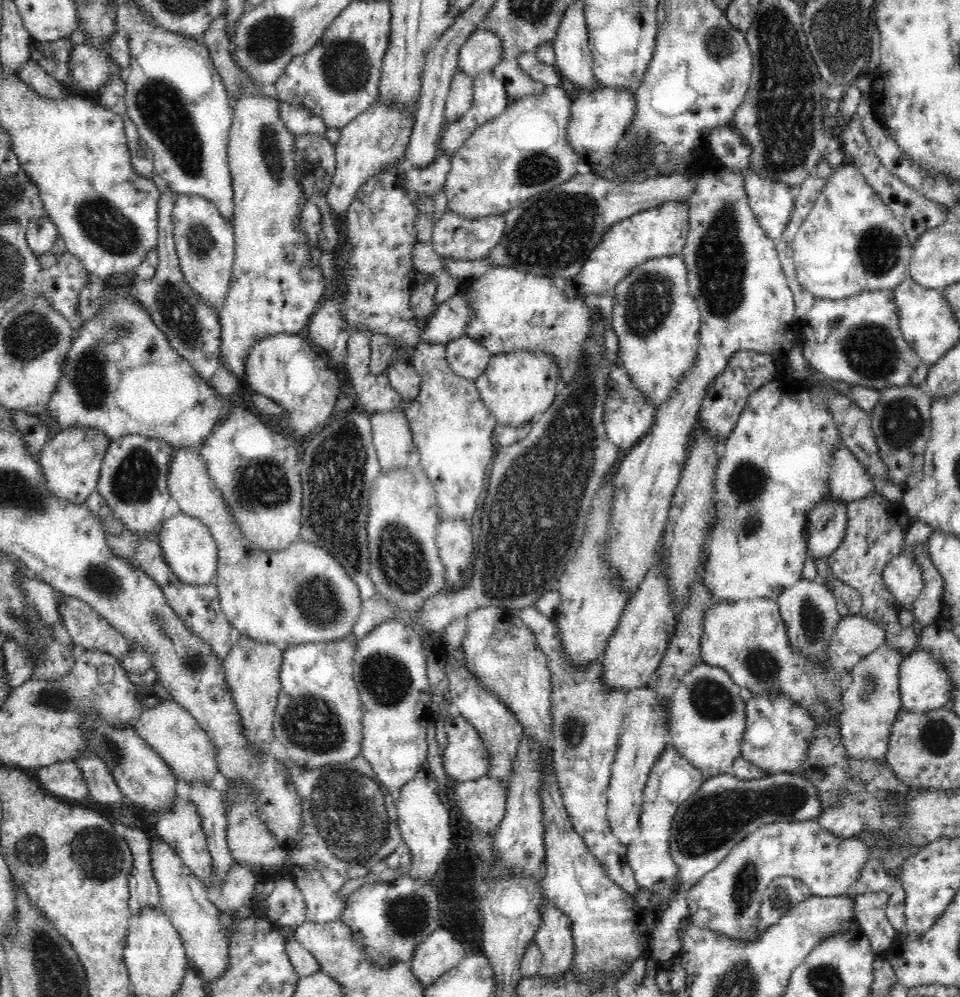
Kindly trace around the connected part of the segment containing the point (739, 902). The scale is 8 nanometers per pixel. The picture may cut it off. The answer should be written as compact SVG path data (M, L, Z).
M817 819L802 822L774 822L760 826L756 832L740 840L729 852L729 855L714 870L707 872L692 885L688 891L690 914L687 917L692 925L704 927L736 939L740 943L750 943L758 937L755 935L755 922L759 918L764 891L778 877L792 877L807 884L814 896L834 897L847 896L847 890L859 880L864 863L872 856L872 852L863 840L857 836L838 838L824 830Z

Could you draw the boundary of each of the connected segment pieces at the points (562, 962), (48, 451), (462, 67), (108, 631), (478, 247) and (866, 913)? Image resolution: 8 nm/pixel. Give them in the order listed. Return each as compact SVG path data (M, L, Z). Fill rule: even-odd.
M550 901L547 902L547 910L543 914L535 942L543 954L538 976L548 978L548 981L558 981L558 977L570 970L575 947L572 921Z
M80 427L64 430L48 440L39 453L38 460L50 493L60 500L85 504L90 494L97 491L101 465L110 444L112 440L104 433L92 429L80 429Z
M478 28L467 38L458 52L458 70L476 80L478 74L492 73L500 62L502 39L493 32Z
M63 594L58 608L64 629L78 649L102 651L120 660L127 655L130 640L101 617L93 606L79 598Z
M446 210L440 220L434 225L431 243L435 251L449 260L474 260L488 257L488 254L498 246L504 238L505 216L494 214L486 218L461 218L456 212Z
M868 892L858 895L854 900L855 926L866 935L873 952L879 956L884 955L897 940L896 930L886 915L890 896L886 892Z

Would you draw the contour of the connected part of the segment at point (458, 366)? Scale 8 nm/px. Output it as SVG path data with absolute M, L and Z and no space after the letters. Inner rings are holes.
M467 334L447 344L450 368L458 376L473 381L486 370L492 355L487 348Z

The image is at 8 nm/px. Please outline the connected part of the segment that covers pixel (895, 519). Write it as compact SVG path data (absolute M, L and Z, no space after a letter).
M878 492L869 493L866 498L847 502L848 522L843 541L836 552L826 557L832 574L844 584L855 588L862 597L860 616L875 622L885 630L885 644L908 656L915 650L918 636L906 633L899 621L901 604L888 592L883 581L883 570L904 550L904 542L912 518L900 501L890 501Z

